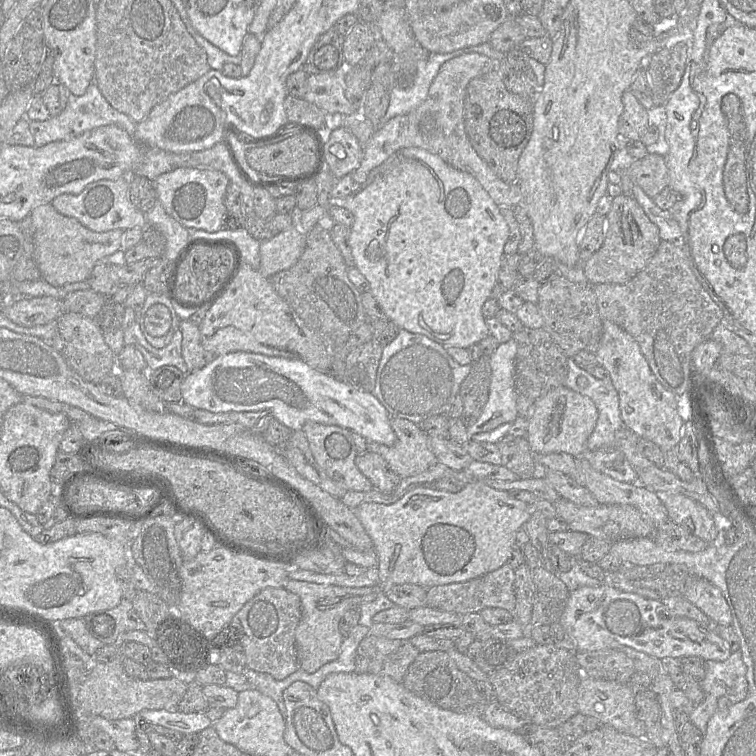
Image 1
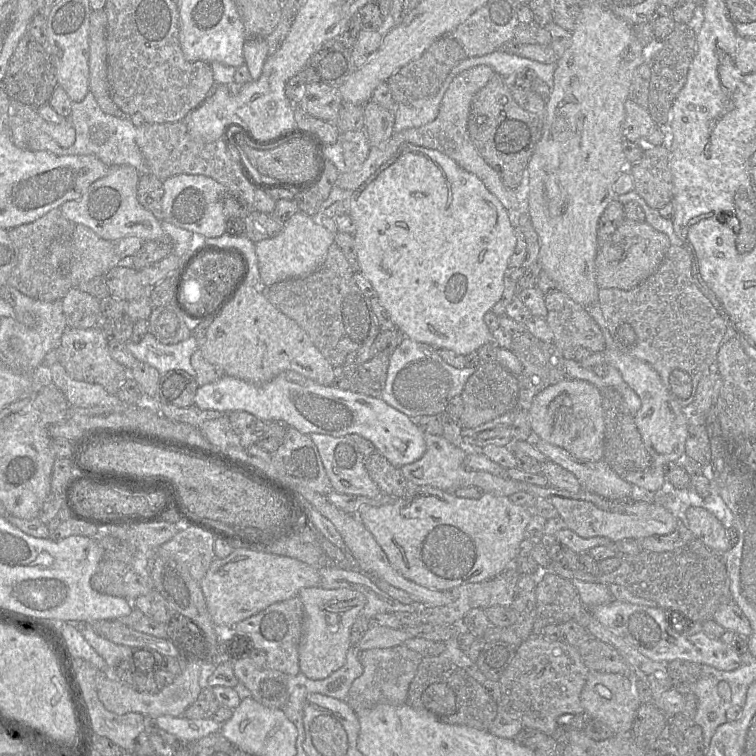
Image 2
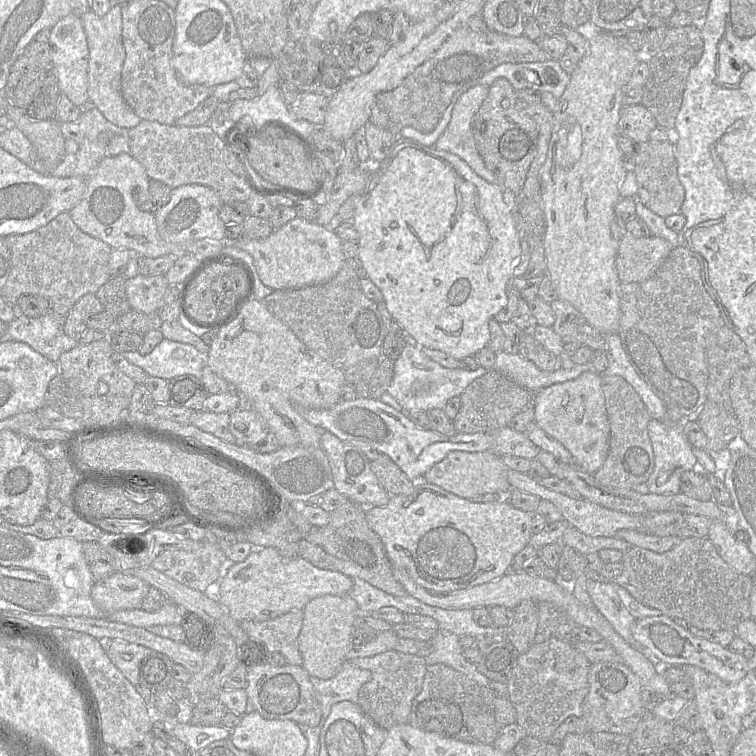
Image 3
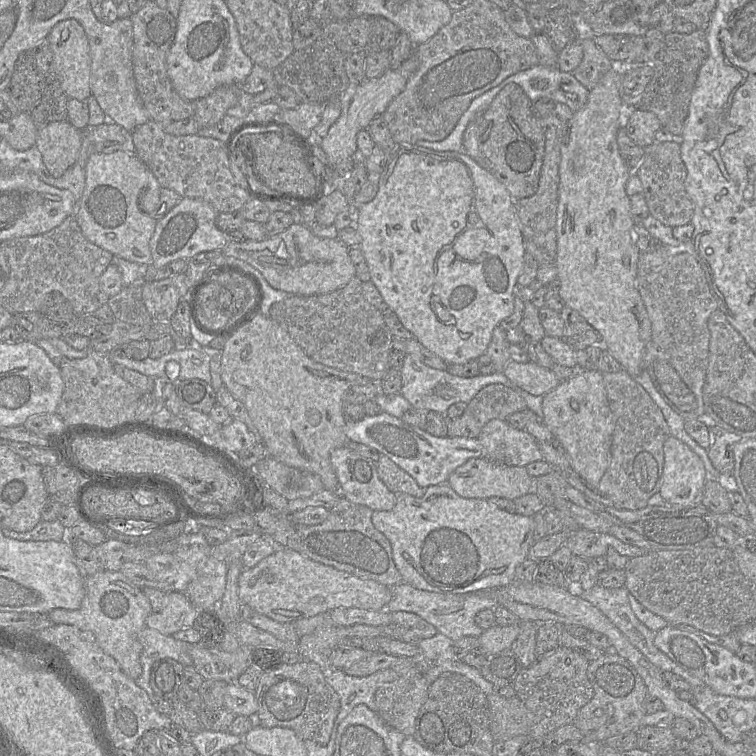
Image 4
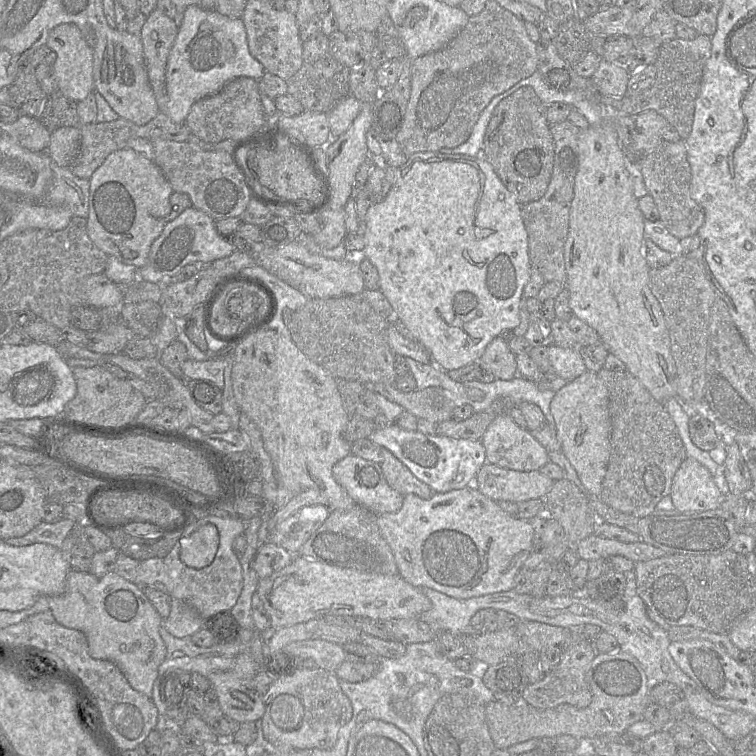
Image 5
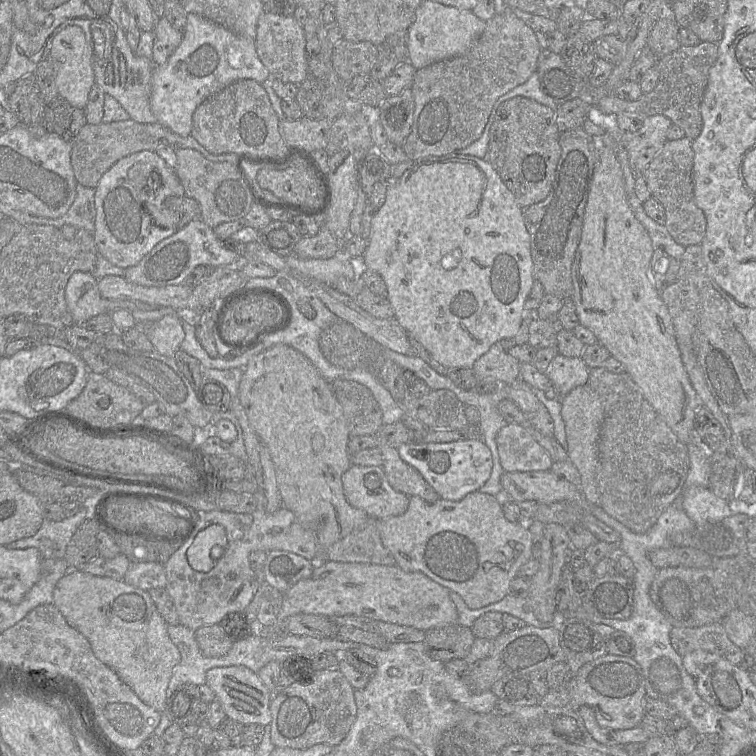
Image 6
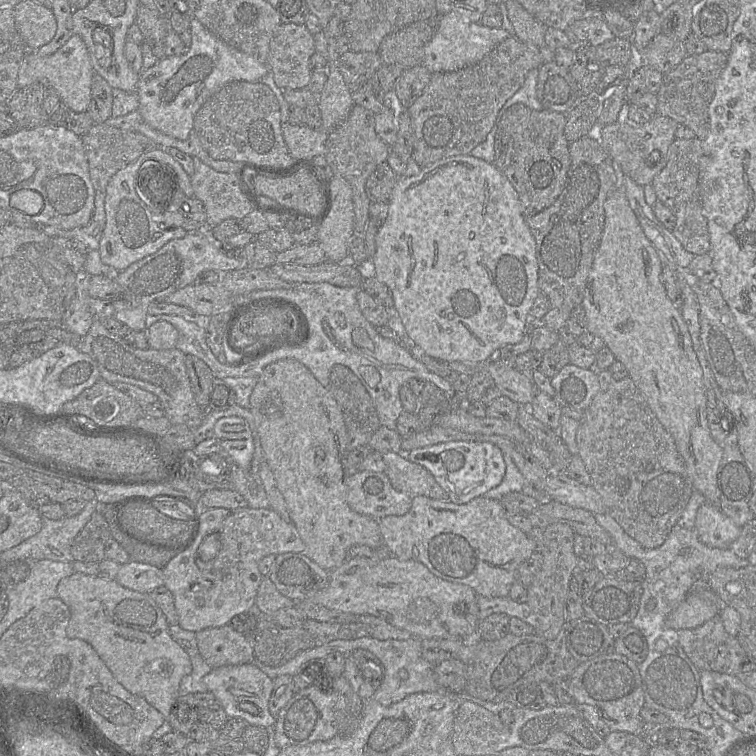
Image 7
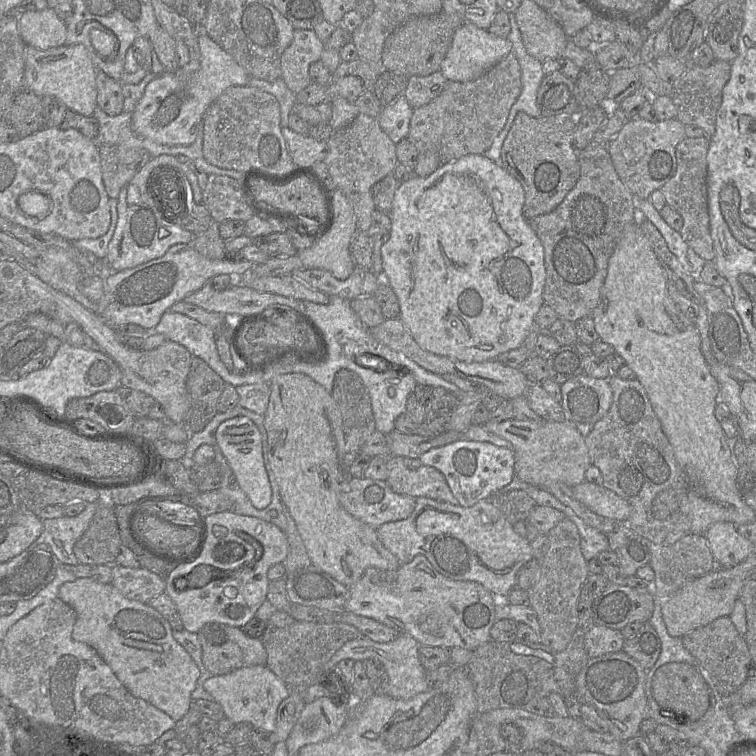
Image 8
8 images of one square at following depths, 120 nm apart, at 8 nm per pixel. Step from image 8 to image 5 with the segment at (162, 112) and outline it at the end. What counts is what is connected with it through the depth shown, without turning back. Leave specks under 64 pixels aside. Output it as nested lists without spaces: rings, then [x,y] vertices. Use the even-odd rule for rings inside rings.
[[[190,5],[184,9],[183,20],[168,56],[168,101],[163,112],[173,122],[185,124],[189,110],[196,101],[216,94],[238,77],[250,77],[259,81],[265,72],[263,65],[249,51],[247,33],[241,18],[231,18]]]

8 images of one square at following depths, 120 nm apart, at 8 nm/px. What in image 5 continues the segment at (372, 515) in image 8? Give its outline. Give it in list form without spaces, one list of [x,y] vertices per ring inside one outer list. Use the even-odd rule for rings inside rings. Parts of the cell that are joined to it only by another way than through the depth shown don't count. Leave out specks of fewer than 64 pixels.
[[[352,453],[334,464],[335,480],[356,504],[379,514],[395,513],[403,505],[403,496],[392,489],[381,466]]]

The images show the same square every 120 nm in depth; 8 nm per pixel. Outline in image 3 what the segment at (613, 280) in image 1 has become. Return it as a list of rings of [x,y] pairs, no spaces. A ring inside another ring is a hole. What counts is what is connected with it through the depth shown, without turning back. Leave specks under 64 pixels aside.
[[[624,233],[615,260],[620,283],[643,282],[654,276],[672,248],[662,237],[635,237]]]

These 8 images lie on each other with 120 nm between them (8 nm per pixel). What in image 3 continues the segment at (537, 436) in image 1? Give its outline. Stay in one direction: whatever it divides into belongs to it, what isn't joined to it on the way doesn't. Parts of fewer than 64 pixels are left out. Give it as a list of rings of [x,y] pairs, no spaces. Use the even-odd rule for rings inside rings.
[[[586,371],[576,379],[555,383],[533,394],[534,422],[571,453],[576,469],[591,475],[597,472],[608,455],[610,442],[602,376]]]

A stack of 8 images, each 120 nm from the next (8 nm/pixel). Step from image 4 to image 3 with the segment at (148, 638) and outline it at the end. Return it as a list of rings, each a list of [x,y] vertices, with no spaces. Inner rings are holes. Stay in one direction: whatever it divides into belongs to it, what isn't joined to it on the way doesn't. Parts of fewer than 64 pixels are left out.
[[[113,638],[98,639],[111,662],[133,685],[140,682],[140,663],[153,650],[142,645]]]

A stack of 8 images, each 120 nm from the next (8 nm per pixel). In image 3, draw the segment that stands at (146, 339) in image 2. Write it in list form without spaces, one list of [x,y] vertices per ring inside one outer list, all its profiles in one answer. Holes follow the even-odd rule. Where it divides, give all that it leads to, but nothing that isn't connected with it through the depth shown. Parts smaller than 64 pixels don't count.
[[[163,339],[151,353],[142,355],[138,351],[121,353],[131,364],[142,368],[149,376],[170,380],[180,375],[193,375],[202,378],[202,370],[208,365],[208,354],[202,353],[190,344]]]

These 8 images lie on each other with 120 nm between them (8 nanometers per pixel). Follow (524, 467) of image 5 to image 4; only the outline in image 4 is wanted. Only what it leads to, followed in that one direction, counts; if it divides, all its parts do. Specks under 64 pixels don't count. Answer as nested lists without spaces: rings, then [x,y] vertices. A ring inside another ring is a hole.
[[[493,419],[482,429],[478,439],[482,445],[482,457],[508,466],[526,467],[529,463],[543,460],[537,440],[526,430],[511,426],[507,420]]]

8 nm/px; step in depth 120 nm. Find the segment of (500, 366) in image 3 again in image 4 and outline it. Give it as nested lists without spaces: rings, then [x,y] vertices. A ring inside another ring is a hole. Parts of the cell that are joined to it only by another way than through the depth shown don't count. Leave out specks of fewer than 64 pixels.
[[[510,360],[502,373],[516,387],[535,396],[544,396],[561,383],[551,369],[541,367],[531,361],[520,363]]]

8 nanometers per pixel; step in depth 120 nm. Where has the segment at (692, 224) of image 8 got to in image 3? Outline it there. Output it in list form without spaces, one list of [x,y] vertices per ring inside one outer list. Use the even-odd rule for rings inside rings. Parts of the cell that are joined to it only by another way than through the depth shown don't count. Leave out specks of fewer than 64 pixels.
[[[648,141],[637,144],[641,145],[641,152],[632,167],[638,185],[637,195],[634,198],[640,200],[647,208],[664,219],[670,215],[681,213],[685,189],[678,178],[674,145],[668,141],[664,143]]]

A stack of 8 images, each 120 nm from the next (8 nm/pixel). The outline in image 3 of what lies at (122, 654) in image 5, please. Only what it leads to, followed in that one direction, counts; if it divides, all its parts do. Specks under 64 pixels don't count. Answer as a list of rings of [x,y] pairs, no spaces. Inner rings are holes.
[[[114,572],[95,581],[90,596],[104,614],[111,614],[118,610],[139,609],[149,588],[149,584],[130,572]]]

